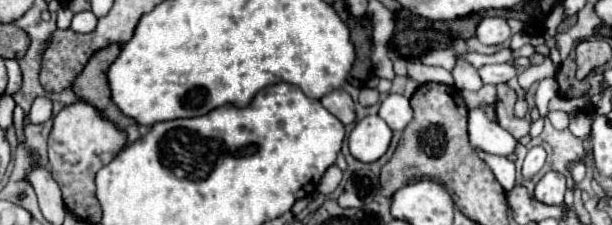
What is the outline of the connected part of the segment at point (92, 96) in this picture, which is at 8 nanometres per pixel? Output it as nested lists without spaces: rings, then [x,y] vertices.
[[[111,44],[103,50],[99,50],[97,54],[93,54],[91,60],[87,62],[87,66],[83,68],[83,72],[77,76],[77,80],[73,84],[73,92],[77,94],[79,100],[85,100],[85,102],[93,104],[97,110],[101,110],[119,128],[127,128],[133,124],[133,118],[129,118],[129,116],[121,114],[121,110],[117,110],[115,102],[111,100],[109,80],[107,80],[107,70],[115,62],[117,54],[121,54],[119,44]]]

